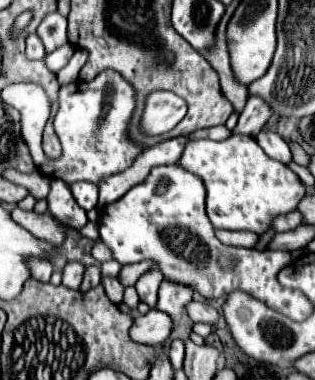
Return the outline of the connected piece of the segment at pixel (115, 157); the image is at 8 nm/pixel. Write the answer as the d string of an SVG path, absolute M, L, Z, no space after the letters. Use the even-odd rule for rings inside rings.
M102 70L92 82L72 82L62 86L60 90L60 110L54 118L54 130L62 142L62 156L60 158L48 158L42 148L42 133L24 134L24 140L30 148L32 160L50 178L60 178L66 184L74 184L78 180L96 182L100 176L110 176L116 172L122 172L134 164L134 160L140 156L142 146L134 144L128 138L128 122L136 108L136 92L116 70ZM104 86L114 86L112 96L112 108L106 116L106 122L100 122L100 110L102 110L102 92Z

